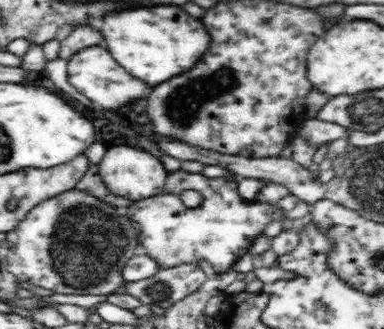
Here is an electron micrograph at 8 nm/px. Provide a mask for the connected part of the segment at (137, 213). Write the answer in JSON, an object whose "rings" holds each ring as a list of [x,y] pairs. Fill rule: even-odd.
{"rings":[[[179,169],[168,173],[162,193],[124,207],[121,214],[137,224],[143,253],[158,264],[158,269],[207,261],[215,273],[224,273],[249,253],[251,243],[262,234],[266,223],[283,220],[286,214],[265,201],[246,203],[238,196],[237,188],[234,180],[212,179]],[[190,190],[204,197],[198,208],[186,208],[181,200],[181,194]]]}

